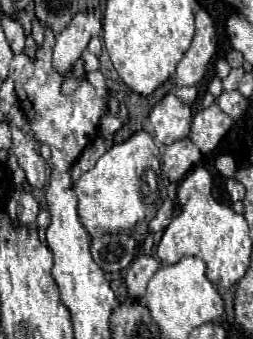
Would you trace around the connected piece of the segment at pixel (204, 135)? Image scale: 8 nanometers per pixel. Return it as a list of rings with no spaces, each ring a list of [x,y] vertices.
[[[210,105],[194,115],[190,139],[202,153],[210,153],[220,143],[220,139],[230,131],[232,123],[234,121],[218,105]]]

